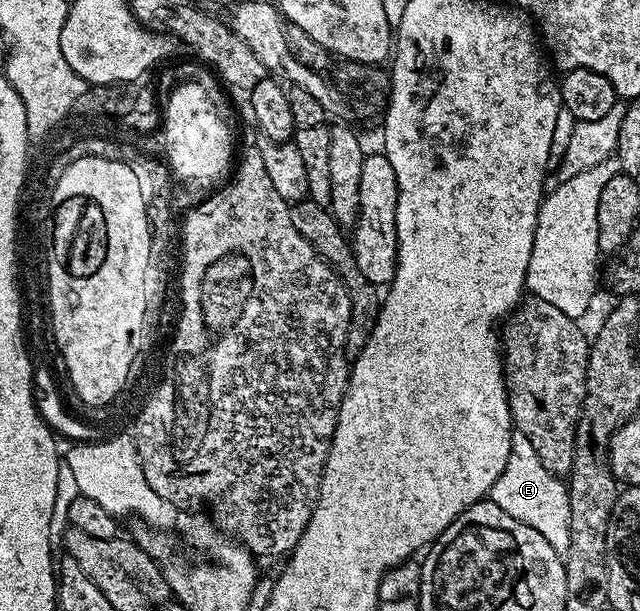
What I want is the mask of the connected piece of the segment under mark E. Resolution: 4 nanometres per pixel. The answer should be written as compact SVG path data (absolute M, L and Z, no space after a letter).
M517 431L511 433L511 449L509 462L505 462L505 470L501 470L501 478L493 482L489 493L490 500L505 514L513 514L525 526L533 526L561 554L569 550L569 494L567 485L560 477L553 475L545 466L541 466L541 458L537 458L537 450L529 443L525 434Z

